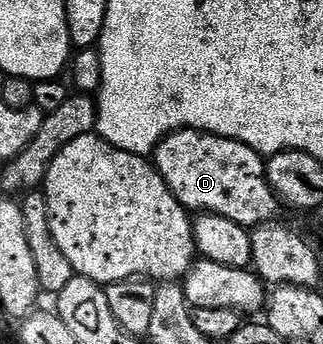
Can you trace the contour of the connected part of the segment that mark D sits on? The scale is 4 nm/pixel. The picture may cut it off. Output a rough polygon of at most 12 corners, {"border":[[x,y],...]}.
{"border":[[183,129],[152,152],[187,212],[247,229],[280,210],[263,156]]}

